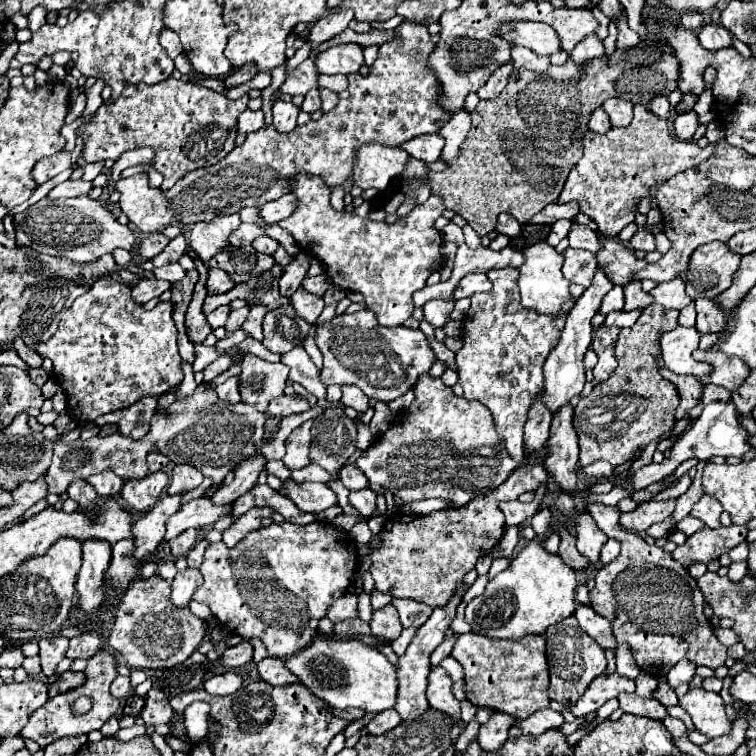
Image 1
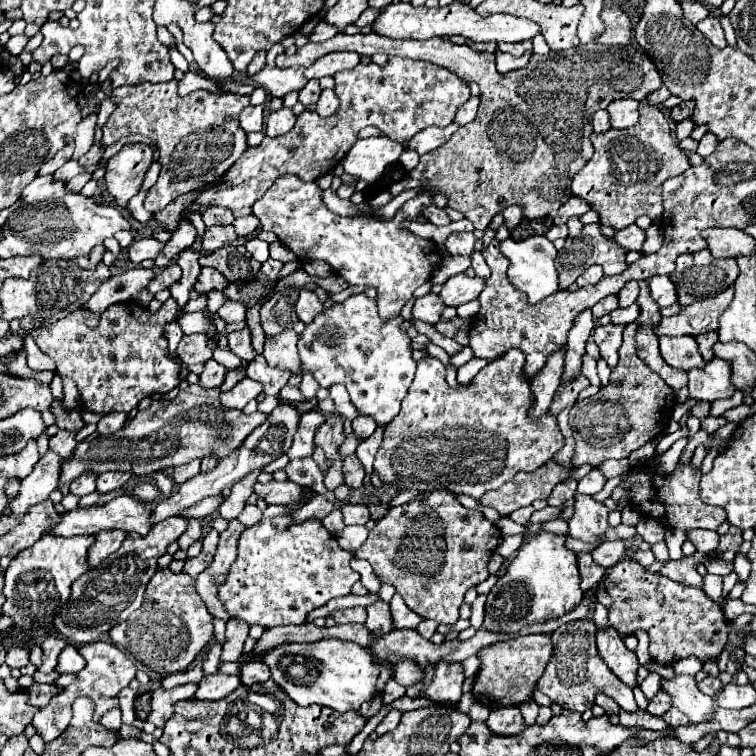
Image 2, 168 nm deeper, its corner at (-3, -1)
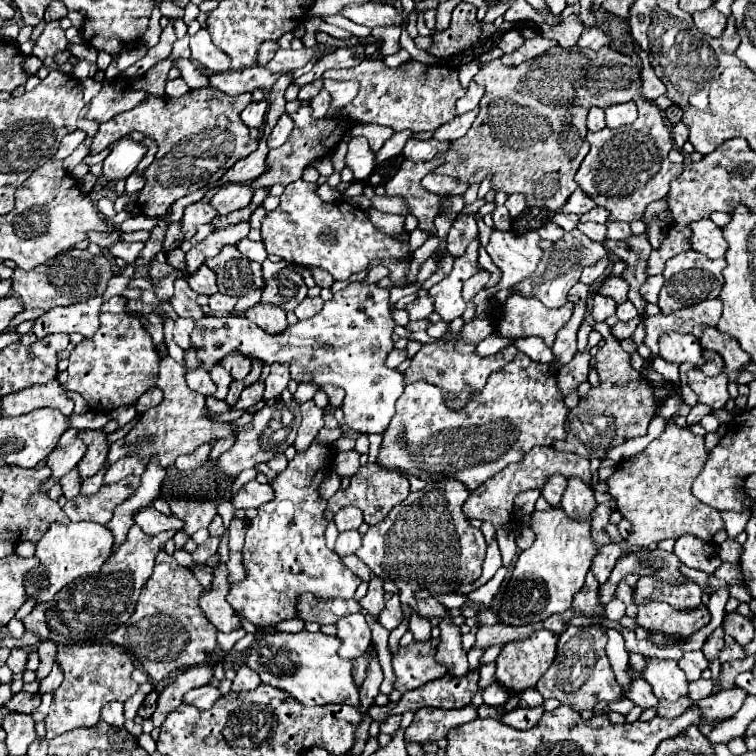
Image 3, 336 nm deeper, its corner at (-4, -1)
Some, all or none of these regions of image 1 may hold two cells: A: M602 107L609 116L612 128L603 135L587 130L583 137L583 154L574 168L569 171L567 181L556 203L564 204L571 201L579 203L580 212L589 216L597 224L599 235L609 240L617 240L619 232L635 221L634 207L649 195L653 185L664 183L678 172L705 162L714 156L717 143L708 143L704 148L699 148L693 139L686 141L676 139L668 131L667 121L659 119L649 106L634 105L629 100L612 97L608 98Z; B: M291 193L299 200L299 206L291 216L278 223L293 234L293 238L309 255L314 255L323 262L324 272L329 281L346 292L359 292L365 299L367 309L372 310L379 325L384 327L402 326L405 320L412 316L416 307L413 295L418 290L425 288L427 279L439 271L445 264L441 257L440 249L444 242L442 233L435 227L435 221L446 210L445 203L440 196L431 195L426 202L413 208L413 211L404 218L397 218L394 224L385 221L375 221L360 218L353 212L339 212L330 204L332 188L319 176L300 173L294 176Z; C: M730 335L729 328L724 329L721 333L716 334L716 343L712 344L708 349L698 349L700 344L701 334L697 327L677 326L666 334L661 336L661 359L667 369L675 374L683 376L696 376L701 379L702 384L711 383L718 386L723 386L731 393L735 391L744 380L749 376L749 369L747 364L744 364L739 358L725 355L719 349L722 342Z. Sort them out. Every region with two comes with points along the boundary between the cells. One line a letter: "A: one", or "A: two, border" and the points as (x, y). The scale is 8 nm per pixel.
A: two, border (634, 105), (632, 120), (624, 126), (612, 127)
B: one
C: two, border (697, 349), (691, 354), (697, 360), (705, 361), (712, 368), (710, 373), (701, 379)

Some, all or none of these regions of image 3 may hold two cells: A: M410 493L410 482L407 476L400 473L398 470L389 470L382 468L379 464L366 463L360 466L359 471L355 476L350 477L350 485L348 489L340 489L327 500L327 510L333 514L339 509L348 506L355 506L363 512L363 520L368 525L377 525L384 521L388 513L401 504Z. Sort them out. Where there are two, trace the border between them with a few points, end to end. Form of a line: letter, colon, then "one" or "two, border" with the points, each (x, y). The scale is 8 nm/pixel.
A: one

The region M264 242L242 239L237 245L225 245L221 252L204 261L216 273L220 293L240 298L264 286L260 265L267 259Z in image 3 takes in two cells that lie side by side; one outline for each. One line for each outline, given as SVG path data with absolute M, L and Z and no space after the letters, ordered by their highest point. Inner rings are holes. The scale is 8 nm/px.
M249 238L242 239L236 245L236 249L243 253L248 260L255 261L259 264L267 259L267 251L264 242L251 241Z
M225 245L221 252L204 261L216 273L220 293L240 298L264 286L259 263L248 260L236 245Z

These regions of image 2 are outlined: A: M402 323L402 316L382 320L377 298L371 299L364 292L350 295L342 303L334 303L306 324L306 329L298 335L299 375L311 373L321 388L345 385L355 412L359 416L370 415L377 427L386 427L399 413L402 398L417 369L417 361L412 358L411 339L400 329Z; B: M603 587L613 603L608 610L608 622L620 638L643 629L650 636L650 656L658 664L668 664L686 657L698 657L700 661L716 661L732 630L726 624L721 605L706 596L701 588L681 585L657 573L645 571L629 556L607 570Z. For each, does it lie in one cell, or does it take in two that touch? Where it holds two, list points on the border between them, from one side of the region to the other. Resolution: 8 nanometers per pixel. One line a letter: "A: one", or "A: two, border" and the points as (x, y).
A: one
B: one

